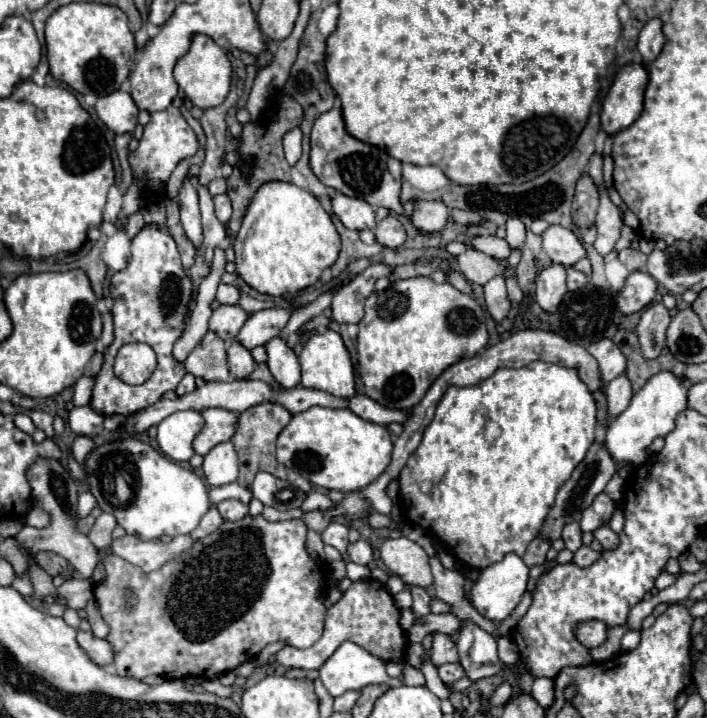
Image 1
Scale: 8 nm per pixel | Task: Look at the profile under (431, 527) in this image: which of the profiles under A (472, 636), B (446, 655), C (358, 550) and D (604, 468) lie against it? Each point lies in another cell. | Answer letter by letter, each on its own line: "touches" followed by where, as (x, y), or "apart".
A: apart
B: apart
C: apart
D: touches (563, 483)

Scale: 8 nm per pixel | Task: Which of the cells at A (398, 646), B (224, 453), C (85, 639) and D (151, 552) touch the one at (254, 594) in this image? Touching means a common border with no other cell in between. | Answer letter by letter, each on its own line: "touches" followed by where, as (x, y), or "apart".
A: touches (312, 643)
B: apart
C: touches (113, 650)
D: touches (127, 561)

